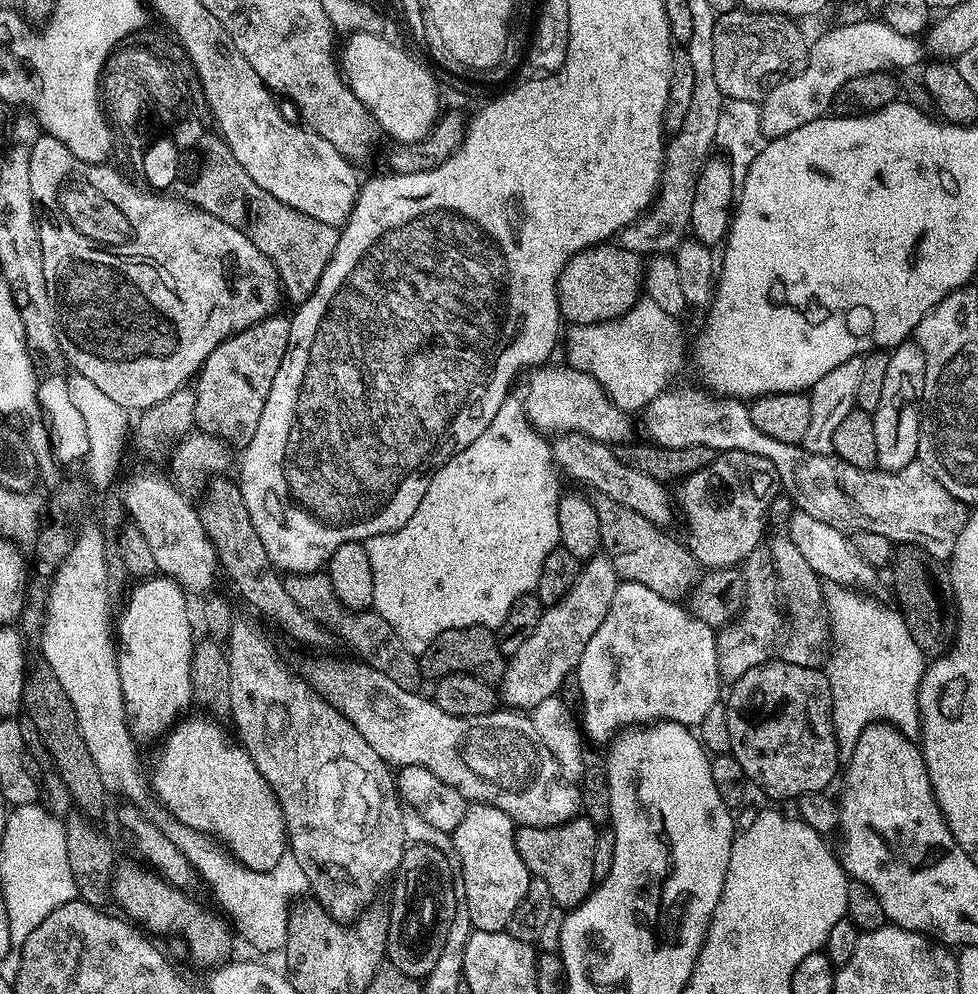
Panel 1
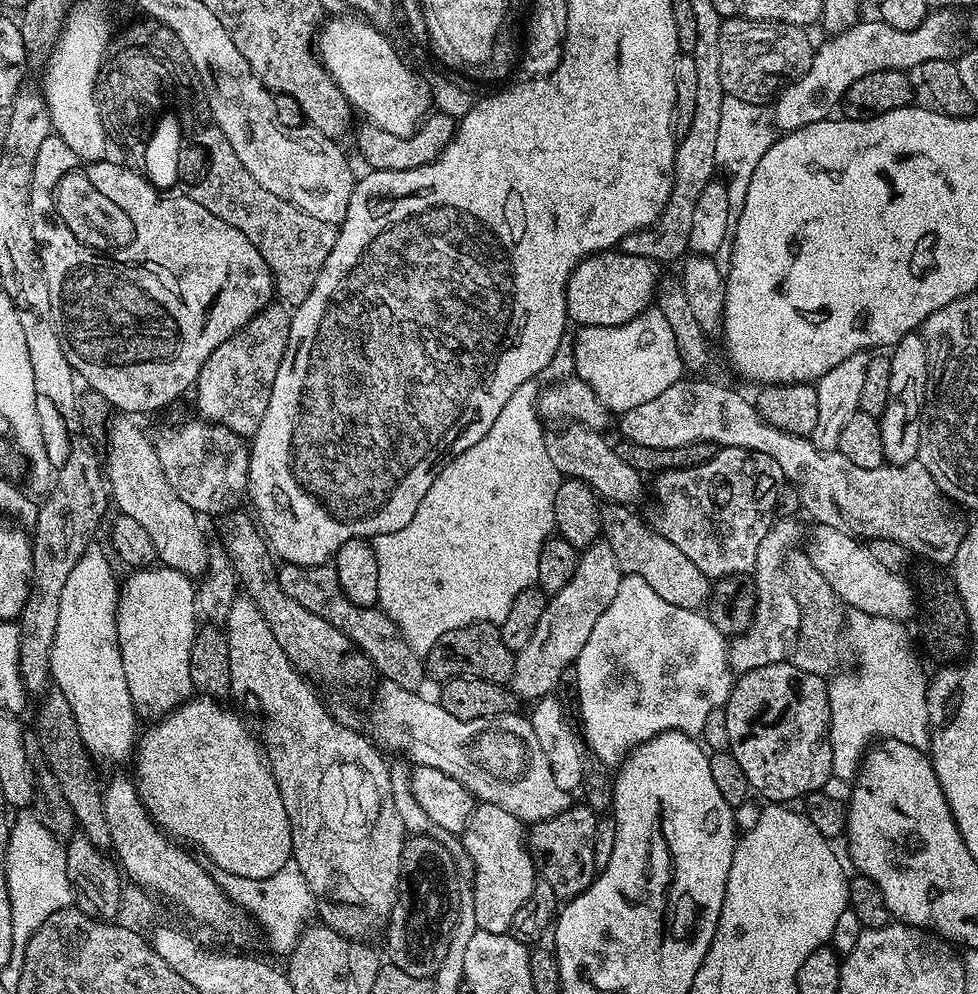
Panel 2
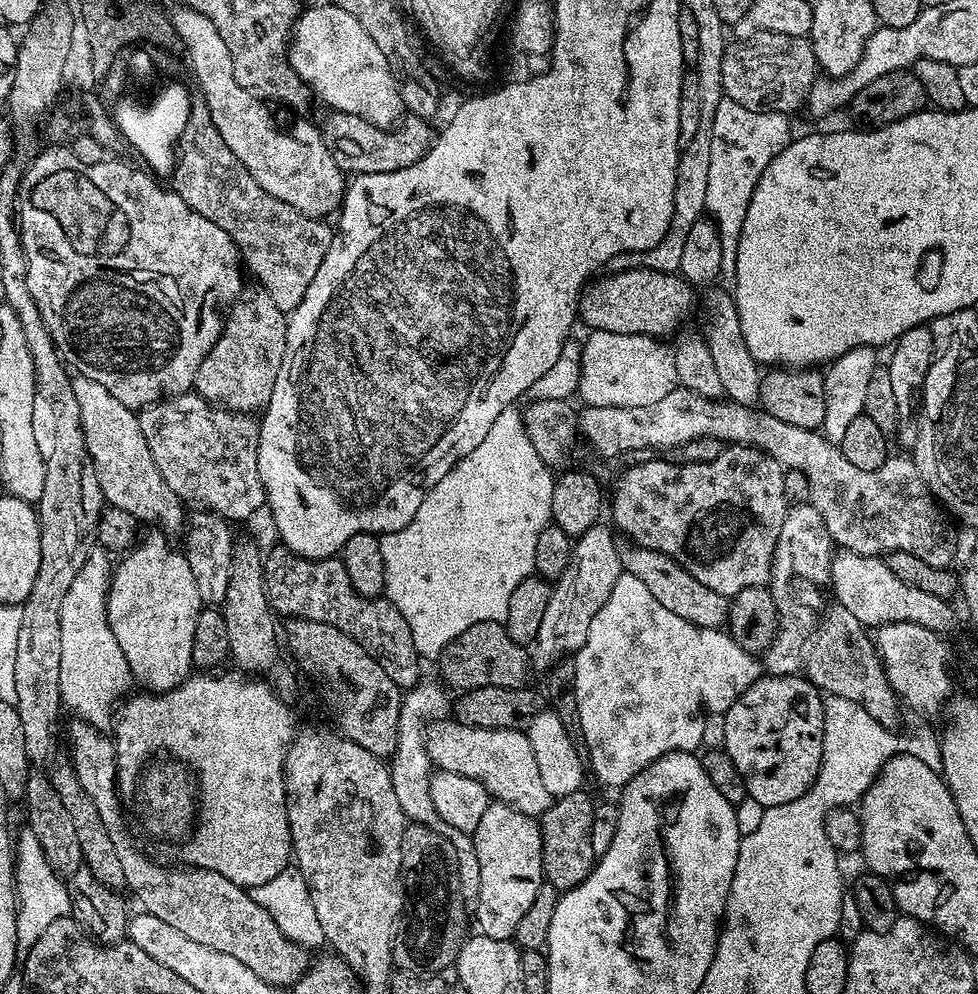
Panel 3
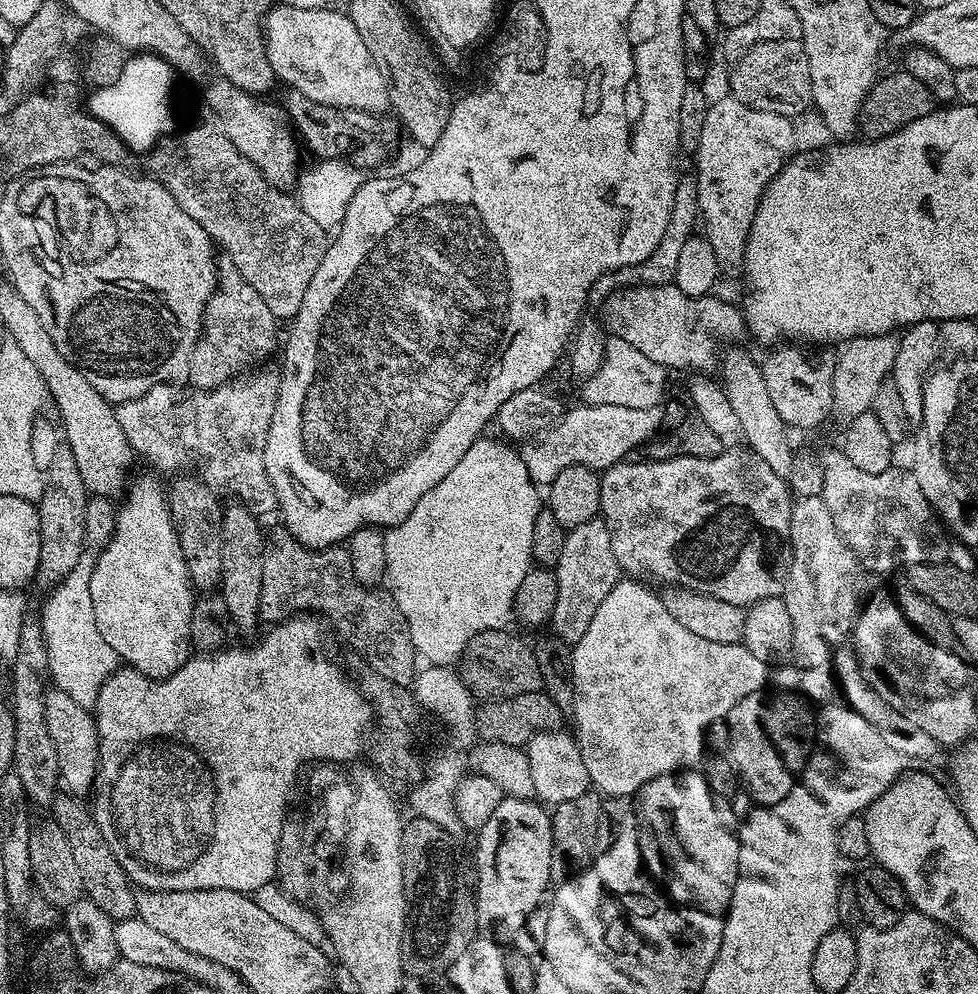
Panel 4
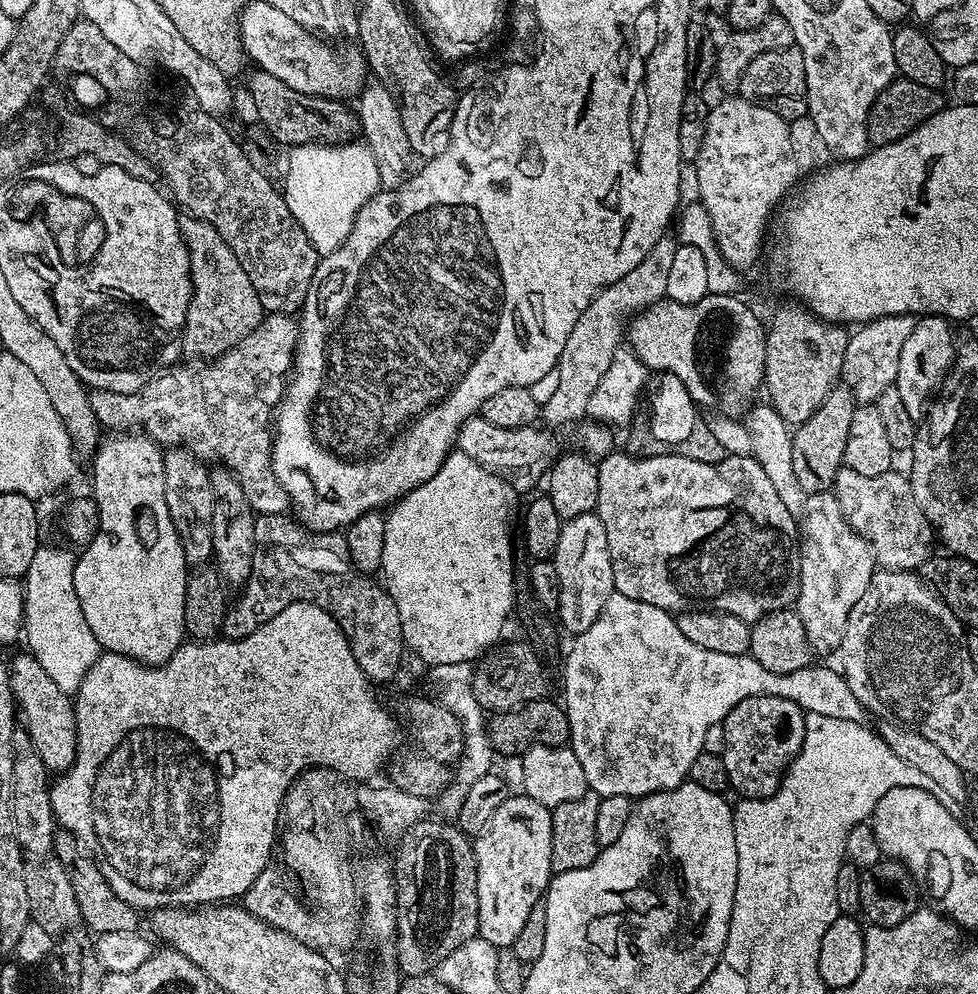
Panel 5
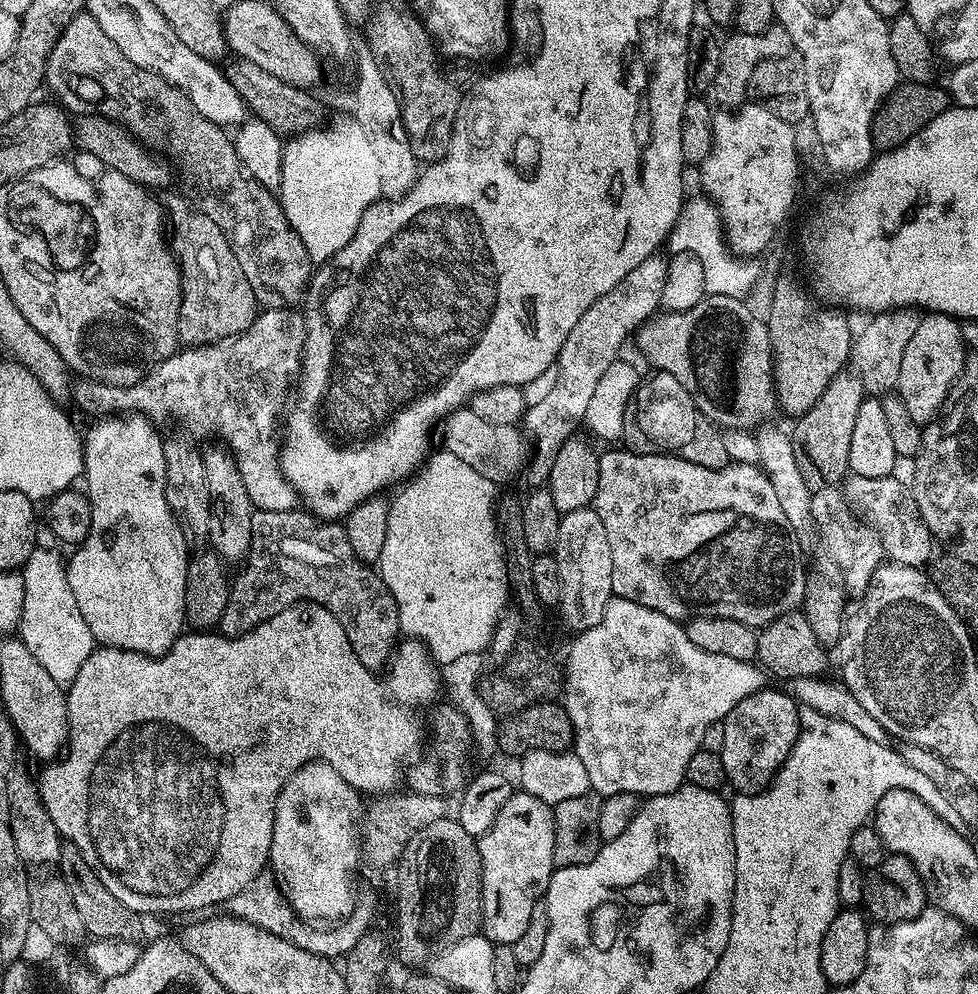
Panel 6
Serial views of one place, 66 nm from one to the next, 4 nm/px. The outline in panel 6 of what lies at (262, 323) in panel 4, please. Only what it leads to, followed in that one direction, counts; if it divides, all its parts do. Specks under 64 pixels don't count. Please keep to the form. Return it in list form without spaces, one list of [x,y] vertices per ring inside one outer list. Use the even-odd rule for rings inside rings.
[[[180,196],[169,198],[166,220],[172,223],[170,248],[178,261],[180,312],[176,318],[176,335],[179,343],[214,344],[253,327],[252,319],[258,316],[256,298],[222,230],[191,199],[183,200]]]

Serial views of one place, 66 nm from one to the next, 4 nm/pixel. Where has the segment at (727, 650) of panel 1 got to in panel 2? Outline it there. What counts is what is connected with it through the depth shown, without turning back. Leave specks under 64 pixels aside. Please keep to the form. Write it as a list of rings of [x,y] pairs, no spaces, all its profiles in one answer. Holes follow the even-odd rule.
[[[777,519],[766,534],[766,538],[762,538],[762,546],[758,546],[754,569],[758,607],[752,627],[731,637],[728,645],[728,662],[733,673],[743,674],[758,666],[783,664],[789,659],[790,649],[800,630],[800,607],[790,599],[789,577],[788,580],[784,577],[783,566],[776,563],[779,562],[784,547],[796,536],[794,524],[791,519]]]

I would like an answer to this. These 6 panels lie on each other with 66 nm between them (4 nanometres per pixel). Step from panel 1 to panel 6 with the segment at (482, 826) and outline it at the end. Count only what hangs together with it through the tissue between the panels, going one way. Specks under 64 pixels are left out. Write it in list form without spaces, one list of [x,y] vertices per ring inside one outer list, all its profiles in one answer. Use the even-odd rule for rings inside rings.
[[[522,790],[506,798],[494,826],[479,837],[482,858],[482,935],[493,945],[518,942],[534,914],[534,906],[545,899],[554,865],[553,805]]]

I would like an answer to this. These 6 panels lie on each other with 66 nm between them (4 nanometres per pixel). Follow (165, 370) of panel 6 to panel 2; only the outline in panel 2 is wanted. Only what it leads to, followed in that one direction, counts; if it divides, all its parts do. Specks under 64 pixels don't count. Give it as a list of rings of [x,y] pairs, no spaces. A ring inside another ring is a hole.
[[[193,418],[177,428],[168,428],[160,437],[155,437],[156,453],[160,459],[162,470],[166,474],[166,482],[174,486],[178,498],[186,502],[186,506],[193,508],[197,514],[204,512],[220,512],[228,495],[233,492],[236,496],[243,497],[248,491],[248,454],[249,445],[245,437],[227,429],[225,425],[212,424],[209,420]]]

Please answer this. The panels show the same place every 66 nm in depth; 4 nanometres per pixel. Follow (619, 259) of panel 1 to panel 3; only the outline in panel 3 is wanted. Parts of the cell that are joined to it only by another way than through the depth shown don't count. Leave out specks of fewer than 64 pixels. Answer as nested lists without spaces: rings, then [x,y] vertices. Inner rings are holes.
[[[637,266],[593,279],[580,293],[579,319],[588,330],[668,338],[692,312],[693,285],[680,274]],[[601,279],[601,280],[600,280]]]

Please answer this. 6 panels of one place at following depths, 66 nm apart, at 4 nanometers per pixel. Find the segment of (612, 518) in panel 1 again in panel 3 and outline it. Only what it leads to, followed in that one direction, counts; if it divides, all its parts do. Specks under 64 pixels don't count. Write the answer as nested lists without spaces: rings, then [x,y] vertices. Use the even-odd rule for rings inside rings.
[[[628,542],[620,548],[620,567],[625,572],[634,574],[634,578],[642,578],[646,582],[646,590],[671,610],[678,614],[678,618],[686,618],[699,628],[723,629],[730,620],[729,597],[710,590],[710,586],[702,586],[694,574],[687,572],[676,560],[671,560],[666,554],[655,552],[652,548],[637,548],[635,544]]]

